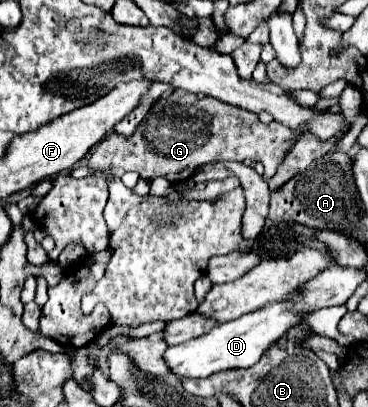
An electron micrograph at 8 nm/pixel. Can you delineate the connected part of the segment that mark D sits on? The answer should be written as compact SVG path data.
M292 303L266 305L264 309L258 309L256 313L248 313L248 315L234 319L234 321L216 325L210 333L206 333L202 337L168 347L164 353L164 361L166 361L168 369L180 379L202 379L212 373L236 369L236 367L246 369L246 367L252 367L254 363L258 363L262 353L274 341L278 341L290 327L298 325L304 317L306 315L296 313Z

